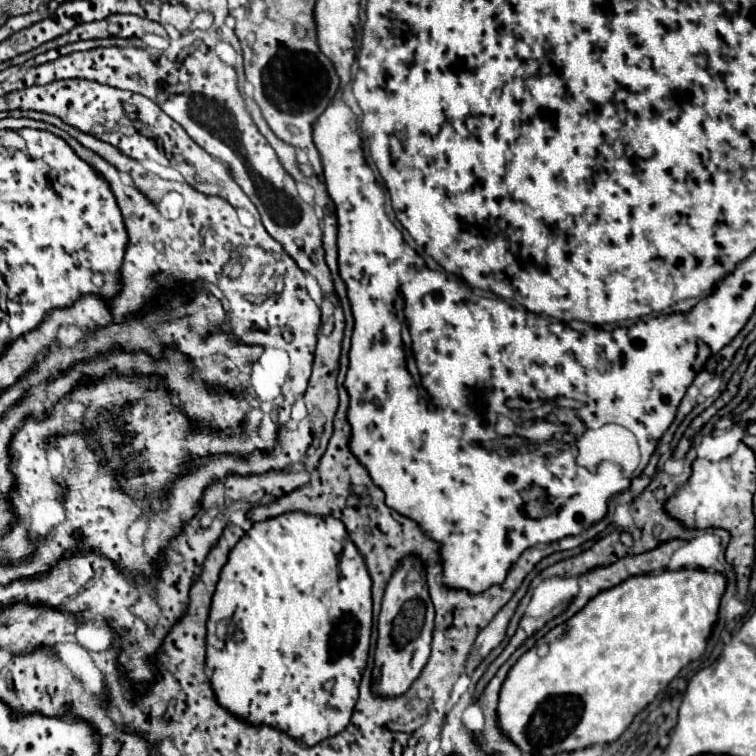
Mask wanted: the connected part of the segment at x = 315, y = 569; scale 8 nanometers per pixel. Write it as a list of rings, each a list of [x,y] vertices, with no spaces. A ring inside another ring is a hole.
[[[286,512],[264,522],[254,522],[254,526],[240,538],[240,542],[232,548],[226,566],[220,572],[220,580],[216,584],[216,592],[210,606],[210,616],[206,622],[206,672],[212,684],[212,692],[216,702],[232,712],[236,718],[252,724],[252,726],[270,726],[280,732],[286,732],[294,740],[300,740],[308,746],[314,746],[330,736],[336,736],[350,724],[350,716],[354,712],[358,700],[358,686],[362,680],[362,672],[368,664],[370,652],[370,636],[372,636],[372,578],[364,564],[362,554],[354,546],[346,526],[334,516],[316,516],[306,512]],[[334,680],[332,692],[326,692],[324,682]]]

